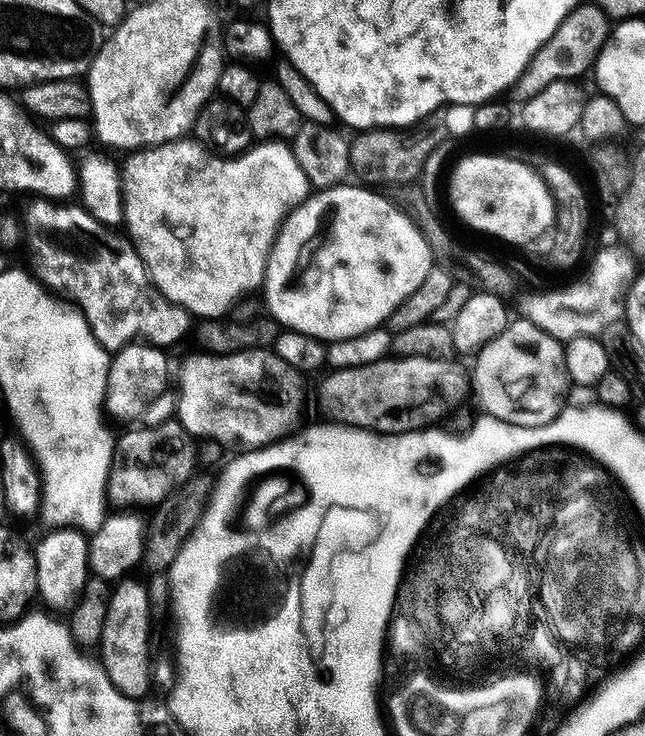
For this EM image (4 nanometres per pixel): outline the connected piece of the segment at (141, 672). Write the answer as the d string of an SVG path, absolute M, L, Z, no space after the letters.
M124 578L119 581L111 589L112 597L110 598L110 602L108 603L108 609L106 610L106 623L102 625L102 638L100 639L99 645L98 645L98 659L100 662L100 665L103 666L103 668L106 670L106 674L110 678L110 682L114 682L114 686L116 689L119 690L120 693L122 693L123 696L126 698L130 698L131 700L142 700L145 699L149 694L148 691L153 691L154 685L153 685L153 661L154 661L154 651L152 652L152 615L154 615L154 609L150 601L148 601L148 594L147 594L147 586L144 582L138 582L136 580L128 580L132 578Z

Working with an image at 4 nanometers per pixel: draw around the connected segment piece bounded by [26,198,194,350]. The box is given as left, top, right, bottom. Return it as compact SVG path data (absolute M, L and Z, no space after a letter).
M36 198L31 202L33 204L26 211L27 227L31 231L33 228L38 235L45 236L45 240L36 244L36 252L40 255L38 278L46 288L67 298L79 308L94 338L98 338L102 347L109 350L124 348L141 338L149 344L169 346L168 344L178 343L188 331L188 335L193 331L193 317L186 309L170 302L157 290L148 277L142 258L119 231L107 228L102 222L95 220L87 208L76 202L53 202L43 198Z

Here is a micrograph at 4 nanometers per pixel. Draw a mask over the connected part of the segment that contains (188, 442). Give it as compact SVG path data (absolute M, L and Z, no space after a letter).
M173 418L158 426L132 426L128 433L117 439L116 449L112 455L112 469L108 475L108 497L116 506L132 510L136 504L155 506L165 500L178 486L185 484L198 468L198 444L191 434Z

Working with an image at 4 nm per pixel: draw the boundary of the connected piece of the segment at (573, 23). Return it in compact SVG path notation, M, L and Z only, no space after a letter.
M581 2L574 10L570 10L570 14L562 18L558 30L554 30L554 34L550 34L550 38L542 42L534 58L530 58L526 70L517 78L514 85L517 101L523 102L534 98L534 94L538 94L538 90L546 90L550 82L580 78L587 68L589 71L595 65L613 27L613 21L595 2Z

